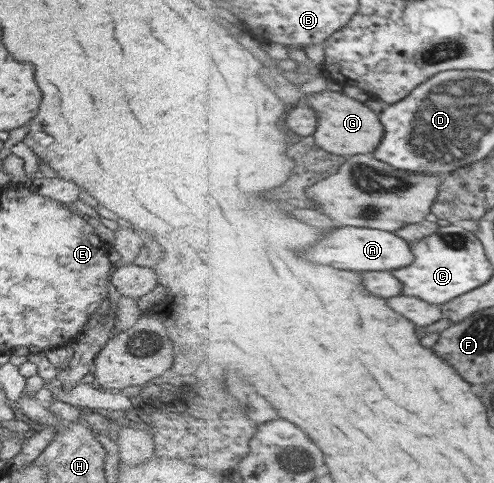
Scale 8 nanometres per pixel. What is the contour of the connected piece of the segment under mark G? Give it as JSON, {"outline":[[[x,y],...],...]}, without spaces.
{"outline":[[[326,88],[311,94],[307,105],[316,111],[318,126],[315,132],[315,141],[332,154],[351,157],[357,154],[375,152],[385,135],[385,126],[381,115],[369,107],[365,102],[359,102],[340,90]]]}

